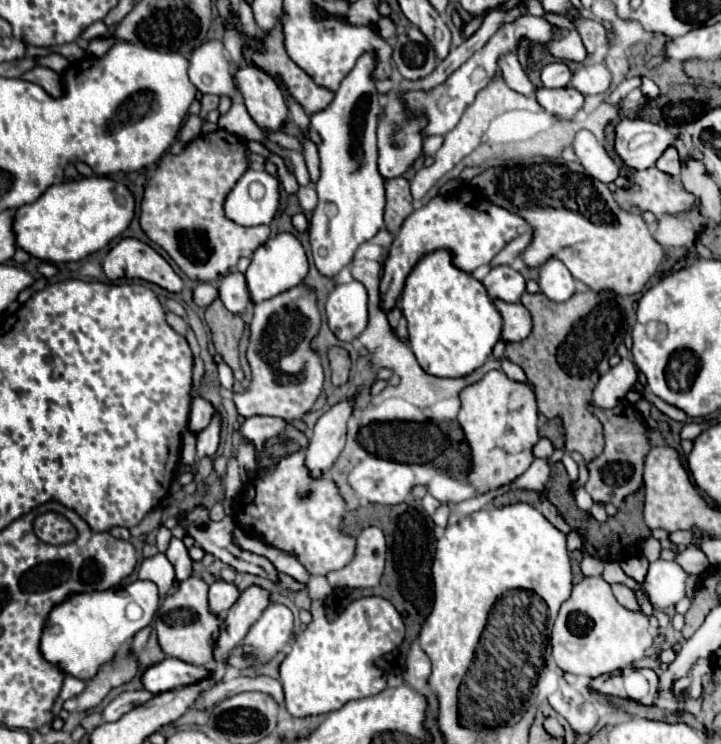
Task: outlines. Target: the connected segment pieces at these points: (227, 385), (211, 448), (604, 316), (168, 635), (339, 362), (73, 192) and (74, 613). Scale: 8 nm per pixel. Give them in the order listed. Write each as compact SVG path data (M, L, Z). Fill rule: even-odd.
M219 363L217 369L219 369L219 383L221 383L221 387L223 389L231 389L231 385L233 385L233 373L231 373L231 369L225 363Z
M215 413L213 421L197 433L197 457L213 457L219 445L219 415Z
M597 291L575 293L575 297L565 303L555 303L543 297L543 293L523 293L521 303L533 317L533 329L527 339L507 343L505 355L523 367L535 389L539 411L545 417L559 417L563 421L565 449L579 451L585 461L591 461L603 451L603 427L599 419L587 411L587 403L599 377L607 373L609 357L621 341L617 323L623 323L623 311L611 291L607 291L607 297L601 297Z
M189 577L159 607L155 615L157 641L165 655L197 667L207 667L211 665L211 645L215 643L215 633L219 633L219 621L221 617L215 617L207 609L207 583L203 579Z
M331 347L329 361L331 361L331 381L333 381L333 385L335 387L345 385L347 379L349 379L349 369L351 369L349 353L343 347Z
M83 177L79 181L51 185L37 201L15 209L11 231L15 245L31 257L49 263L79 261L121 235L133 219L133 209L133 195L123 183L119 185L107 177Z
M133 581L125 587L111 587L105 591L85 591L85 593L71 593L65 601L57 603L49 617L47 627L41 635L41 655L47 663L57 665L65 675L75 679L89 681L93 679L101 665L109 663L121 645L129 641L137 631L147 627L159 607L157 585L153 581ZM137 603L139 615L135 619L127 617L127 607Z

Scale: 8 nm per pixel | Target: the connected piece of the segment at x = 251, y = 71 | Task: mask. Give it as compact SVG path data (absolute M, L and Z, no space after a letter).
M253 63L235 71L235 85L243 95L253 121L267 131L277 131L287 119L287 105L275 79Z

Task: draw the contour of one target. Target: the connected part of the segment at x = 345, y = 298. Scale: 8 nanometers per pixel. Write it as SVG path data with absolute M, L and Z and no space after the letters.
M359 281L335 285L325 303L329 329L341 341L353 341L367 325L367 291Z

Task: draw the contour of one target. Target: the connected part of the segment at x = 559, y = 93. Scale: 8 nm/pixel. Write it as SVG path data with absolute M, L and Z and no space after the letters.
M561 87L561 89L535 89L537 103L555 115L557 119L573 119L575 113L583 107L583 95L573 87Z

